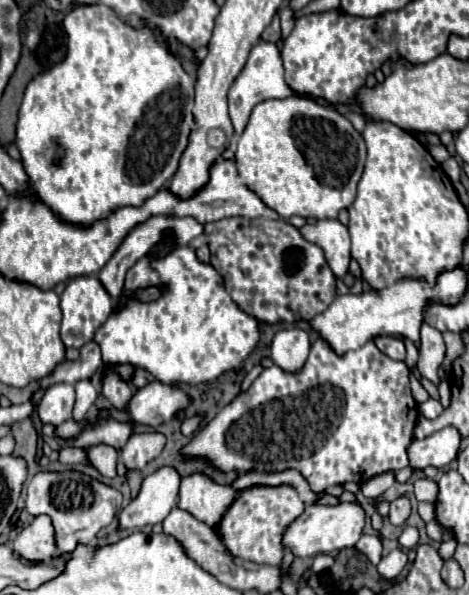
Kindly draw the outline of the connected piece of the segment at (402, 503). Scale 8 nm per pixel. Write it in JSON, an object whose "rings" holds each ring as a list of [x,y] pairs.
{"rings":[[[397,497],[395,501],[391,501],[391,513],[389,513],[389,521],[395,527],[403,527],[407,517],[411,513],[411,503],[407,497]]]}

